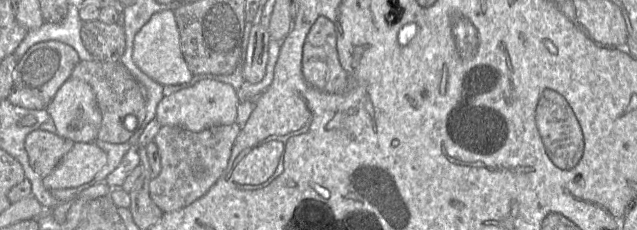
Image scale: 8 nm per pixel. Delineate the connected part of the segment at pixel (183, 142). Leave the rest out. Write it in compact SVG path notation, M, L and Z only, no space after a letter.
M235 122L193 132L178 126L161 126L153 140L161 157L161 171L149 185L152 201L166 213L184 208L205 195L228 166L241 127Z

